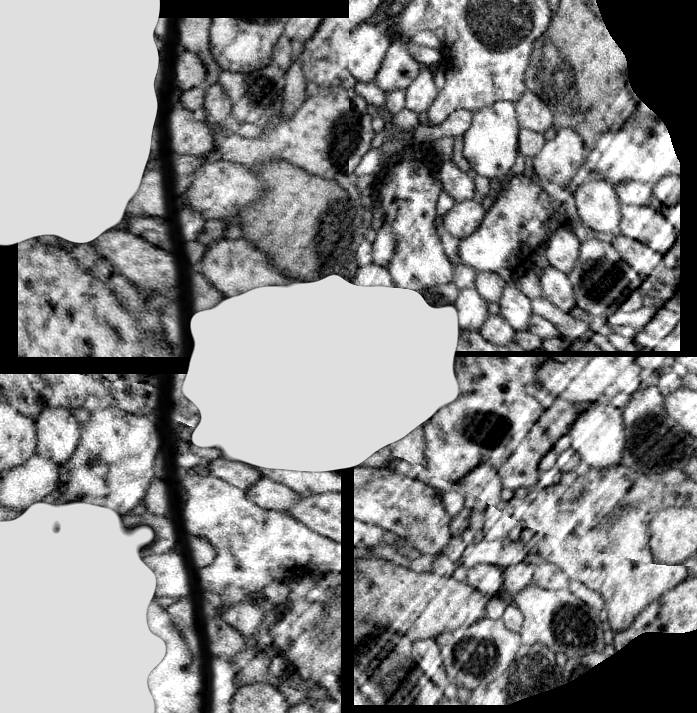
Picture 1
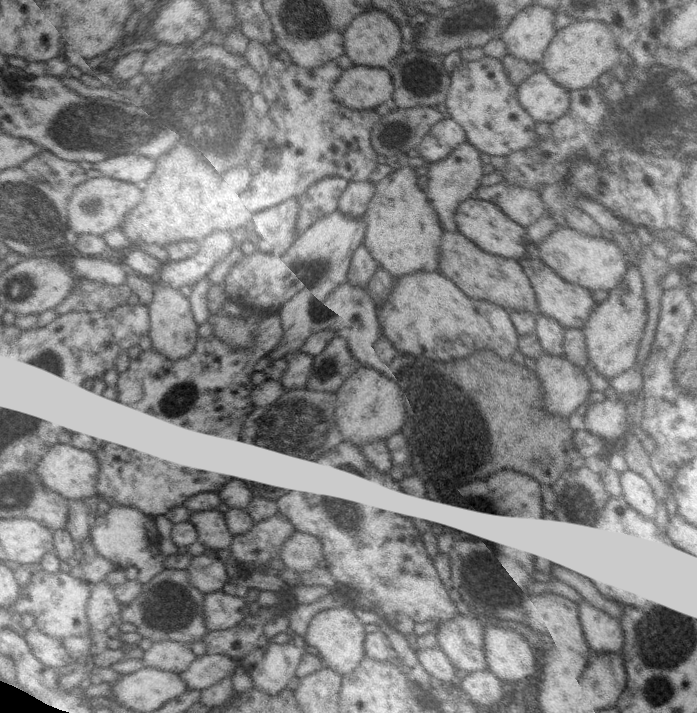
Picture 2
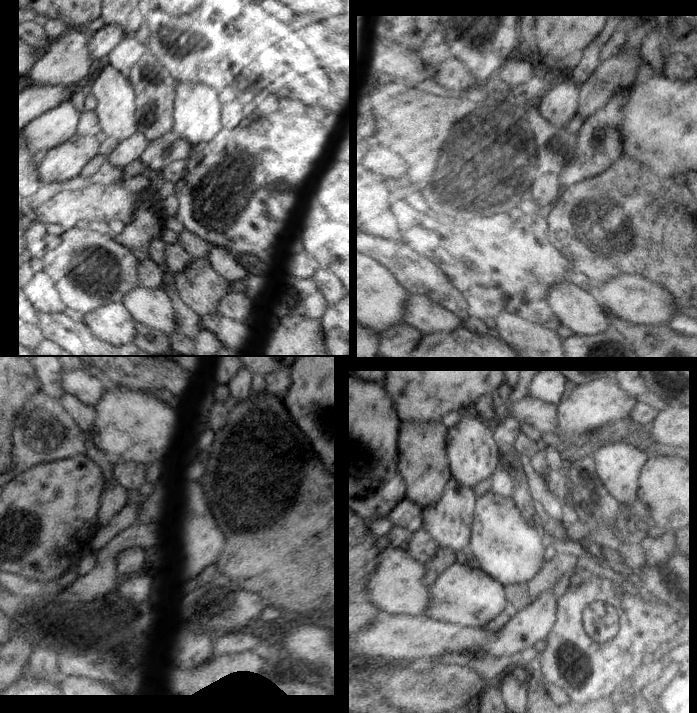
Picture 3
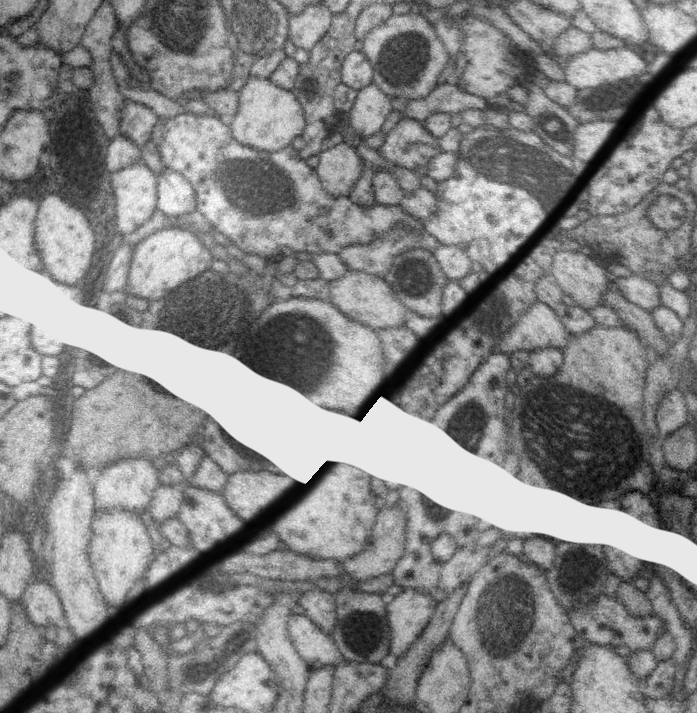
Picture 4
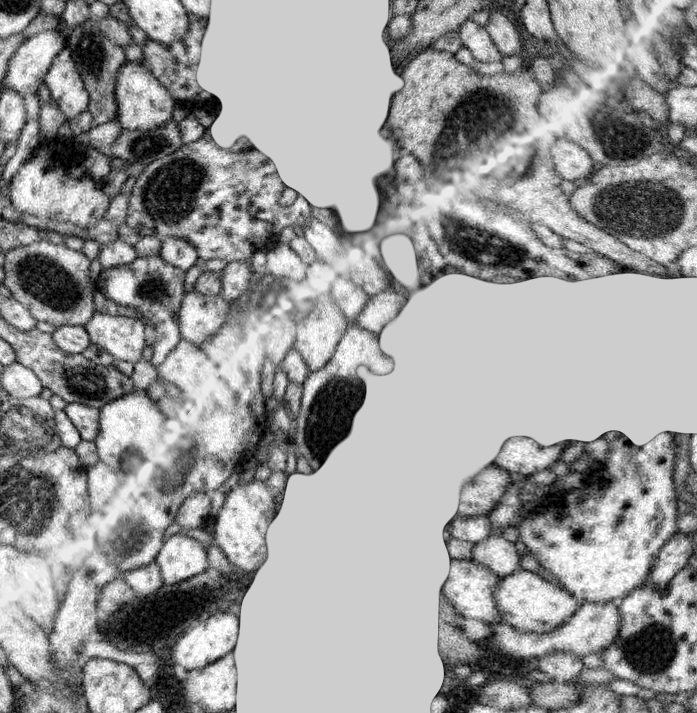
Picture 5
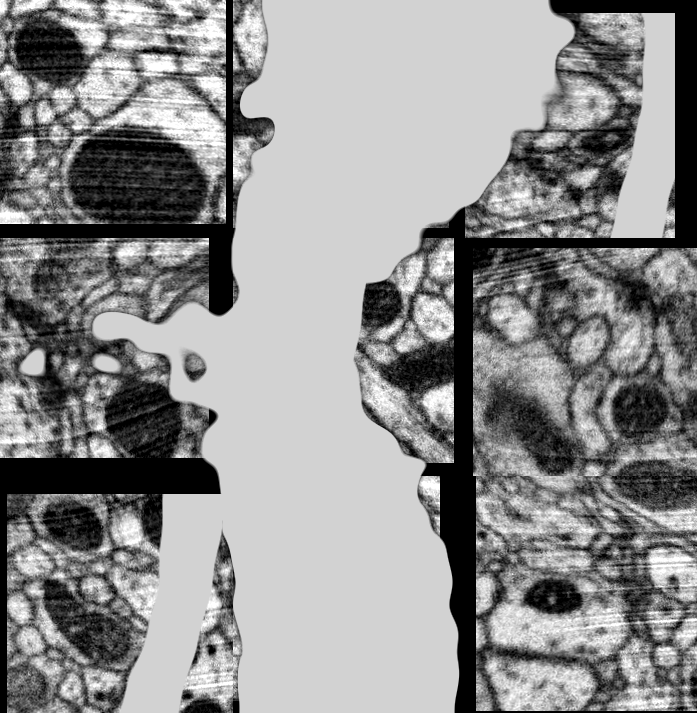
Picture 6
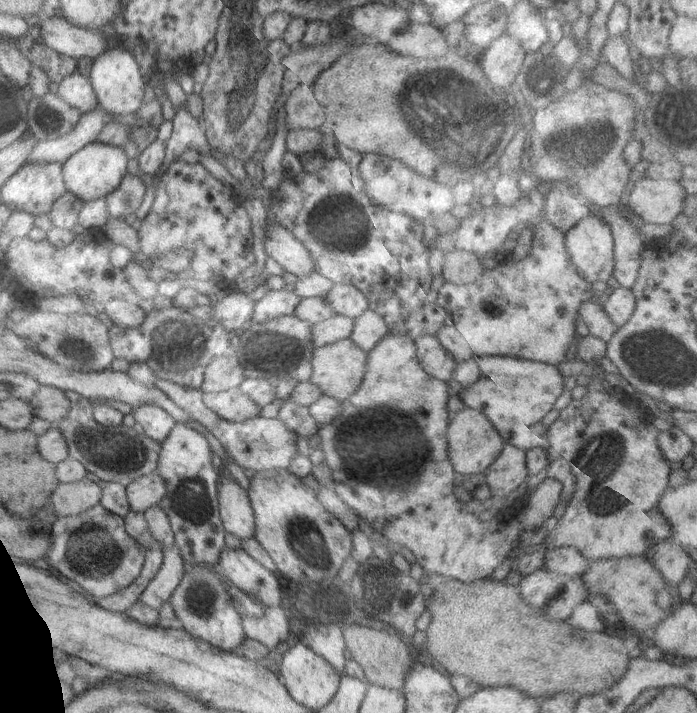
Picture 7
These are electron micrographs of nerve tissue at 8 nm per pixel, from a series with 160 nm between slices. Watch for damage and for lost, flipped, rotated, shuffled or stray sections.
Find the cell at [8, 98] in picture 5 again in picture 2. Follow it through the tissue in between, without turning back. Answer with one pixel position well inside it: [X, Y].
[58, 600]

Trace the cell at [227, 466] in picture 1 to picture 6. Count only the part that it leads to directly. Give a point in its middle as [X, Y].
[127, 41]

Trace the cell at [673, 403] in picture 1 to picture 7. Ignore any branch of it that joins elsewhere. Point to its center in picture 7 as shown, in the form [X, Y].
[36, 188]

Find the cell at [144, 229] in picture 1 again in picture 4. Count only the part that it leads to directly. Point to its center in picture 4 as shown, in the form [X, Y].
[214, 528]

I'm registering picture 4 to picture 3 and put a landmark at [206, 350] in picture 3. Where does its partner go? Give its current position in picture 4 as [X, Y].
[349, 139]

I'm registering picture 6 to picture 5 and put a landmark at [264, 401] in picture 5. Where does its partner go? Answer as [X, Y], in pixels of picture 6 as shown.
[21, 142]

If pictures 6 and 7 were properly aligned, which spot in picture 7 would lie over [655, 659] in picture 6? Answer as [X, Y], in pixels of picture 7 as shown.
[592, 348]

